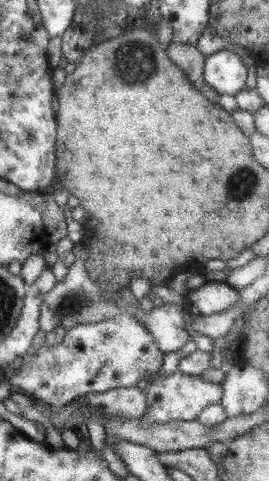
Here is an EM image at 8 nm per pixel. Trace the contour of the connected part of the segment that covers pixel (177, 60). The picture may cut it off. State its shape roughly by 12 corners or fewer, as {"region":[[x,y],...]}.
{"region":[[170,41],[167,59],[208,102],[218,93],[203,79],[205,56],[192,44]]}

